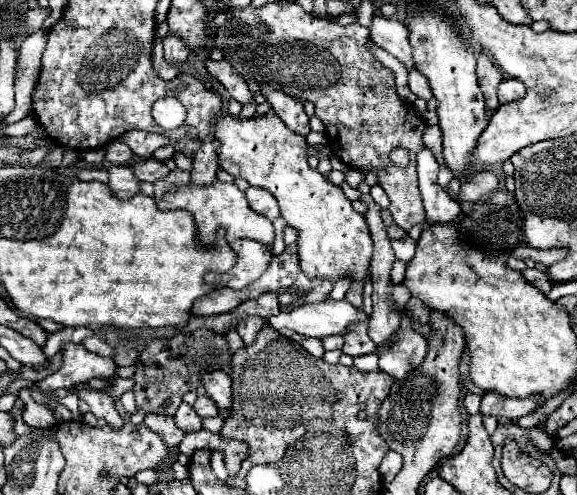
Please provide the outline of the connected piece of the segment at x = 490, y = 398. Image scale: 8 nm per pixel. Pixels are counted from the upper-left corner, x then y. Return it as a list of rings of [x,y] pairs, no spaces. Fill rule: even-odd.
[[[485,392],[481,404],[493,404],[493,416],[505,416],[511,420],[517,420],[533,410],[537,410],[539,404],[543,404],[545,398],[541,394],[531,394],[527,398],[509,398],[497,392]]]

